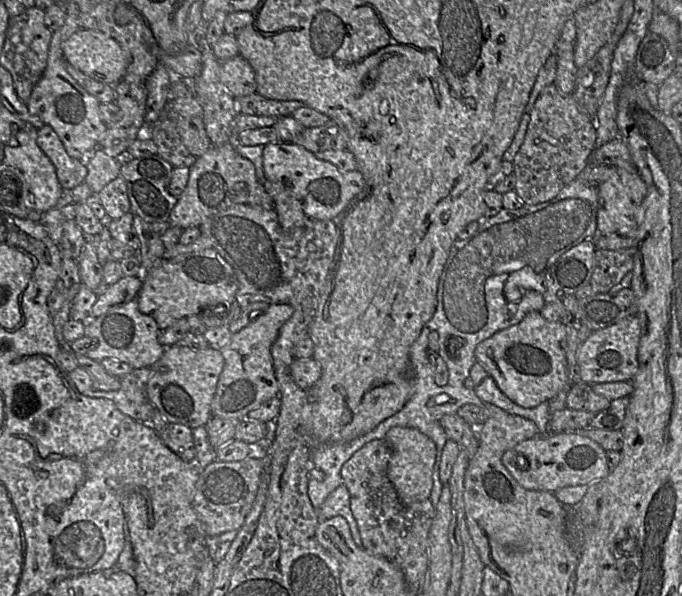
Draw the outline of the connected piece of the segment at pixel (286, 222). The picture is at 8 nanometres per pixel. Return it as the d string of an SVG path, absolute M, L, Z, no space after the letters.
M267 179L260 182L274 201L274 210L284 231L298 229L307 223L309 217L304 214L300 200L287 193L282 185L276 185Z

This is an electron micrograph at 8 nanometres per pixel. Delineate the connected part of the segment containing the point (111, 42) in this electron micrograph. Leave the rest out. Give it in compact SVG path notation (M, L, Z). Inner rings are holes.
M81 28L62 47L65 61L90 78L109 85L118 83L126 73L128 57L119 43L103 32Z

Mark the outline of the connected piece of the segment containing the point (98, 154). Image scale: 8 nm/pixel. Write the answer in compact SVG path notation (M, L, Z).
M100 147L85 161L88 169L85 183L94 194L99 193L109 182L120 176L122 159L111 156Z

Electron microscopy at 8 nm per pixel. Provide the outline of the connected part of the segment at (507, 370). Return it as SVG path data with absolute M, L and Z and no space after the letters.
M531 311L519 323L505 328L480 342L475 357L492 377L499 389L514 403L524 408L534 408L549 402L563 389L571 387L566 357L567 327L562 321L548 321L540 311Z

